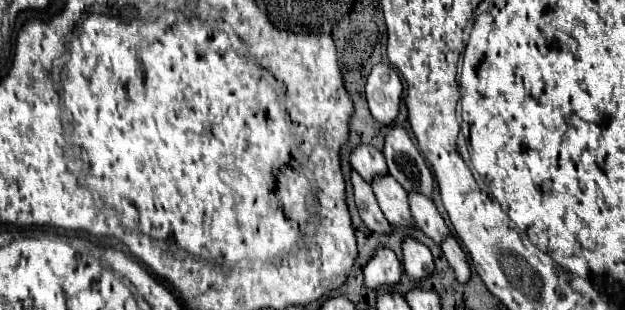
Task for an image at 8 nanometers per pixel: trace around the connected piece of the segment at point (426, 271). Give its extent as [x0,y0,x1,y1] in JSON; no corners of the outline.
[403,238,435,282]

